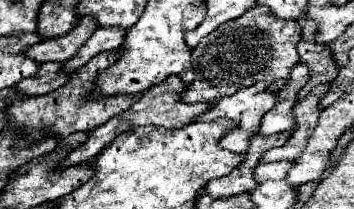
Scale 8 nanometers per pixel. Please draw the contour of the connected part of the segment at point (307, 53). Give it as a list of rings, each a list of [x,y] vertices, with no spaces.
[[[306,26],[302,30],[302,40],[298,42],[298,56],[300,62],[308,64],[310,68],[310,78],[298,92],[298,98],[302,100],[304,94],[308,94],[314,86],[328,84],[330,80],[334,80],[334,74],[338,74],[338,66],[334,66],[334,60],[330,58],[330,48],[318,46],[314,42],[314,26]]]

